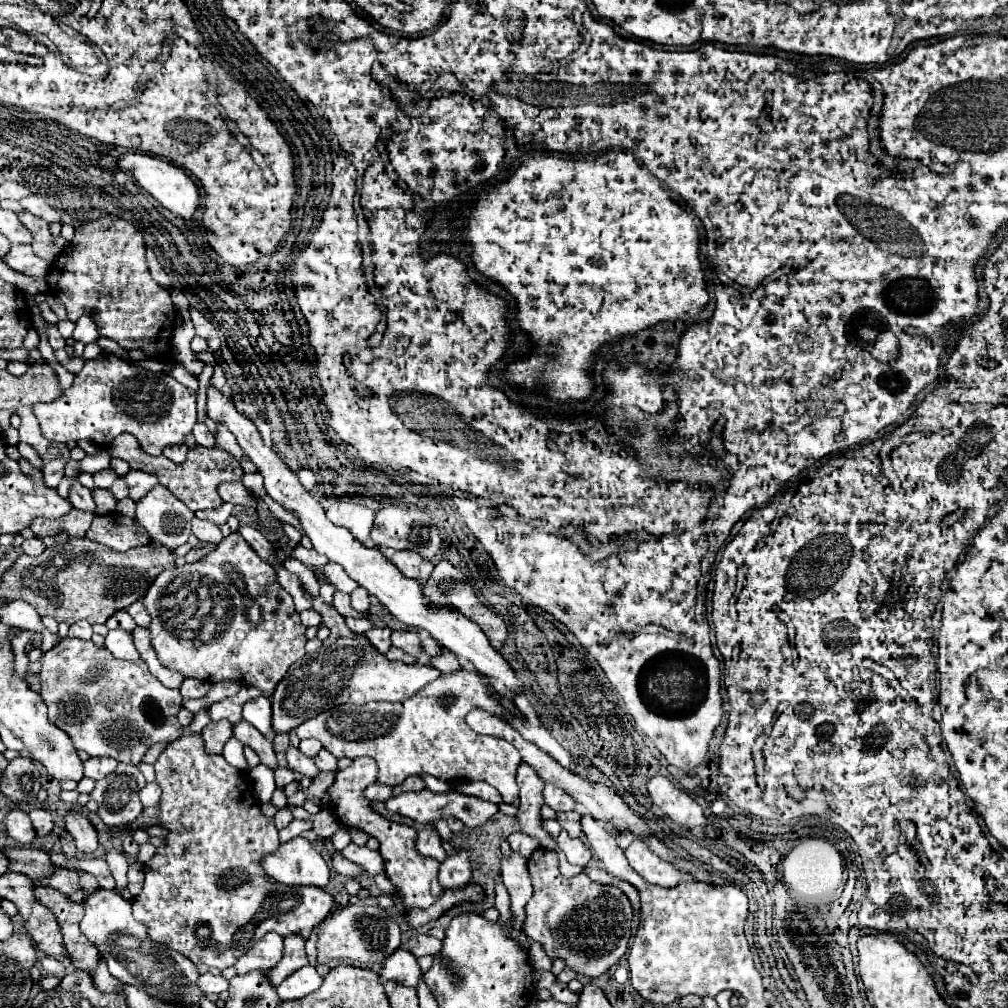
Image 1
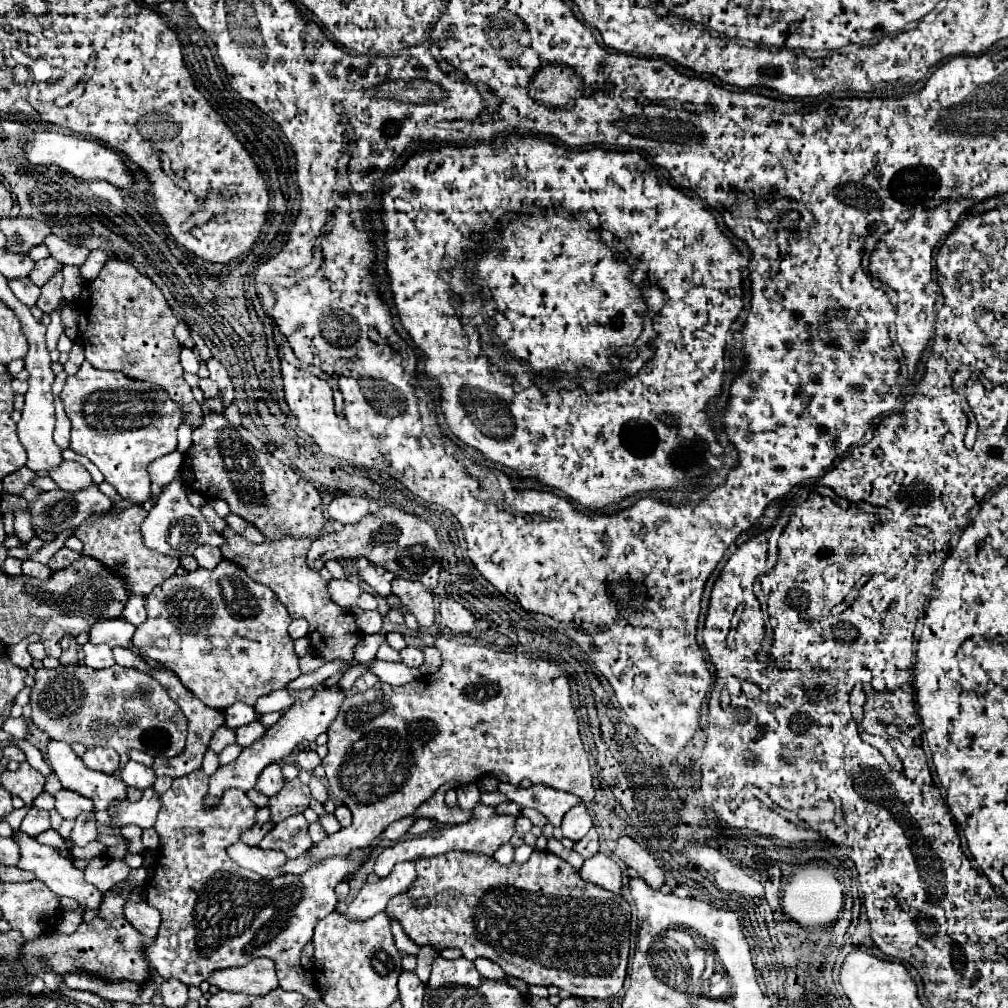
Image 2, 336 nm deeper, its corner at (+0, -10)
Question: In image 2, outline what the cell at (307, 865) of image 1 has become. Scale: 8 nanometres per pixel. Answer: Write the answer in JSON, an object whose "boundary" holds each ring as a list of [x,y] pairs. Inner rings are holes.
{"boundary":[[[236,842],[228,846],[228,856],[242,868],[248,868],[252,872],[262,874],[264,878],[276,878],[282,874],[282,866],[286,862],[284,854],[278,854],[276,850],[264,852],[258,846],[248,846],[244,842]]]}

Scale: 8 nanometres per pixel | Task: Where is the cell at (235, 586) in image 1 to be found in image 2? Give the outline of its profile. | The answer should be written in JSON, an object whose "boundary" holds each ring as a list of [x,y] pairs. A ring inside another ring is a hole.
{"boundary":[[[222,560],[214,570],[198,568],[182,576],[170,576],[146,596],[146,610],[148,618],[136,628],[134,644],[148,658],[176,672],[182,684],[210,708],[226,710],[234,702],[254,706],[260,696],[286,688],[300,676],[294,640],[288,636],[292,622],[288,610],[268,586],[248,578],[248,574],[232,562]]]}

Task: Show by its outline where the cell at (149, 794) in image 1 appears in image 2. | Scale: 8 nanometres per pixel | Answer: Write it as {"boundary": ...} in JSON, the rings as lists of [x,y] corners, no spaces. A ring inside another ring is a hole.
{"boundary":[[[128,760],[122,770],[122,780],[128,784],[128,786],[134,786],[134,788],[140,788],[140,790],[146,790],[146,788],[152,788],[154,782],[156,782],[156,774],[152,768],[148,766],[142,766],[138,762],[132,762]]]}

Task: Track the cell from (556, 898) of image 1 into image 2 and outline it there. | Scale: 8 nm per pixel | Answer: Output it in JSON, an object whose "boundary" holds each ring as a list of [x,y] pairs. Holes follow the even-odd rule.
{"boundary":[[[534,850],[528,862],[502,866],[492,856],[446,852],[420,864],[426,866],[426,874],[418,874],[410,888],[390,898],[386,906],[386,914],[400,920],[404,932],[418,946],[432,946],[438,952],[460,948],[468,960],[488,958],[496,962],[506,976],[516,976],[538,986],[552,984],[576,998],[614,998],[622,990],[630,952],[630,904],[618,894],[584,882],[562,858],[546,850]],[[422,896],[430,900],[430,906],[414,908],[410,898]],[[478,906],[480,918],[474,918]]]}

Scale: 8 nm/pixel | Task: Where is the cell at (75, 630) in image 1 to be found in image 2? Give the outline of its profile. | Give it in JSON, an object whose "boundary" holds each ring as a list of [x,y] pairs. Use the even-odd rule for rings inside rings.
{"boundary":[[[72,636],[62,638],[62,656],[60,656],[60,664],[74,664],[78,662],[78,642]]]}

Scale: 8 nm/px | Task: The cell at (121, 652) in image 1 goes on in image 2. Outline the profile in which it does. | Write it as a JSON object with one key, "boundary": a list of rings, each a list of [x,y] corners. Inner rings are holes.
{"boundary":[[[84,644],[84,664],[90,666],[90,668],[96,668],[96,670],[102,670],[102,668],[110,668],[114,666],[114,658],[112,658],[112,650],[106,646],[106,644]]]}

